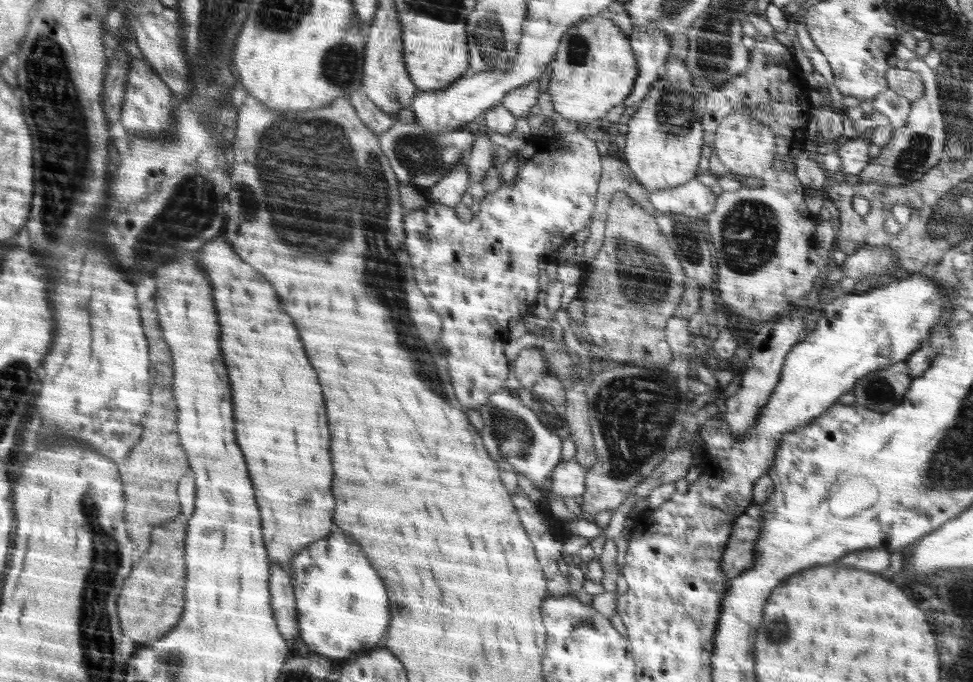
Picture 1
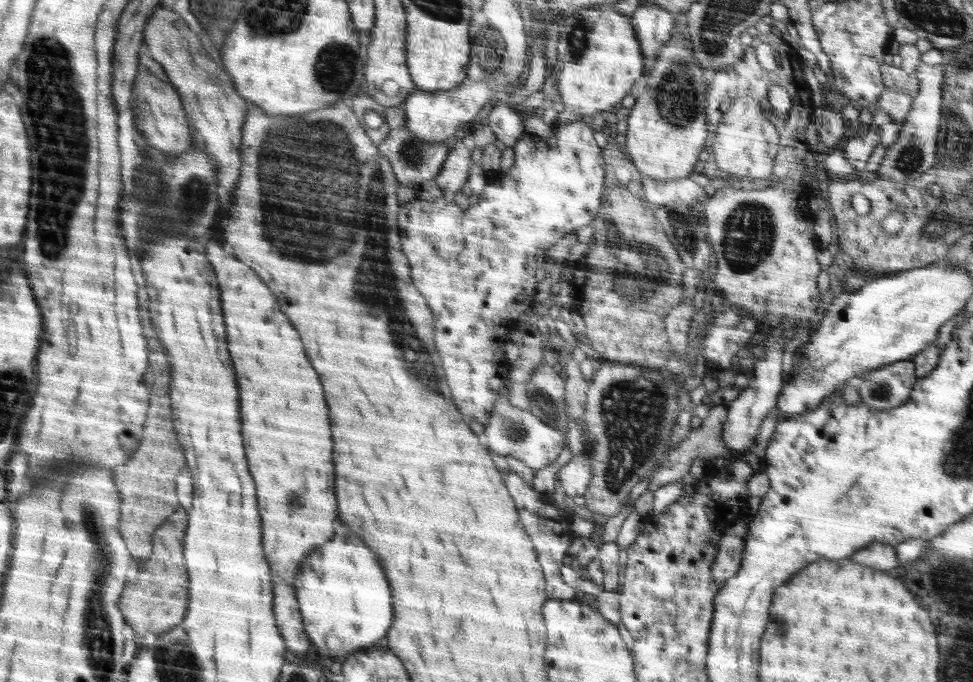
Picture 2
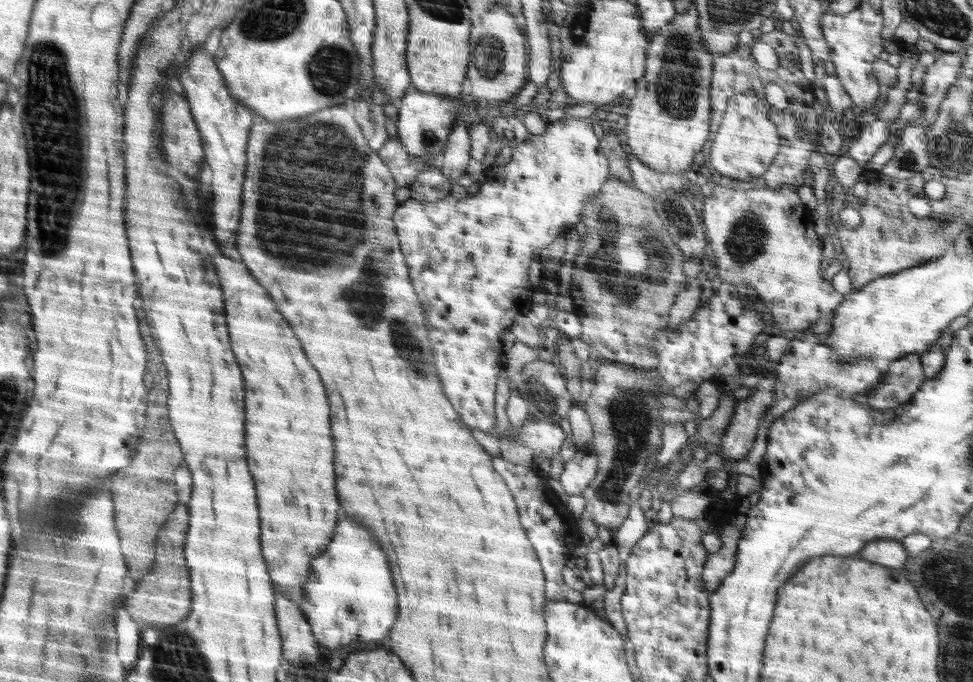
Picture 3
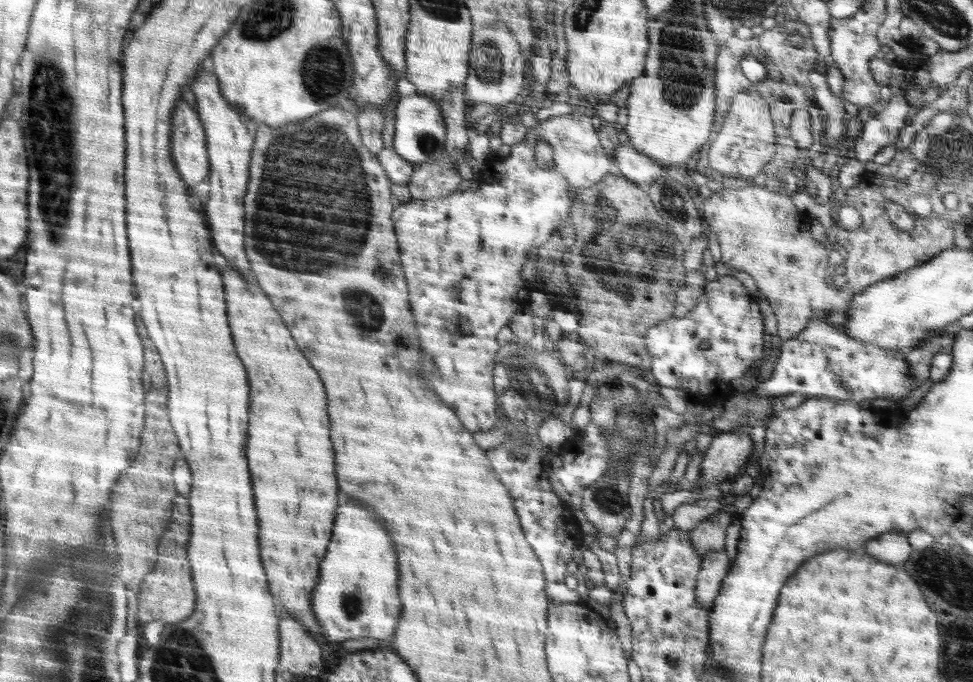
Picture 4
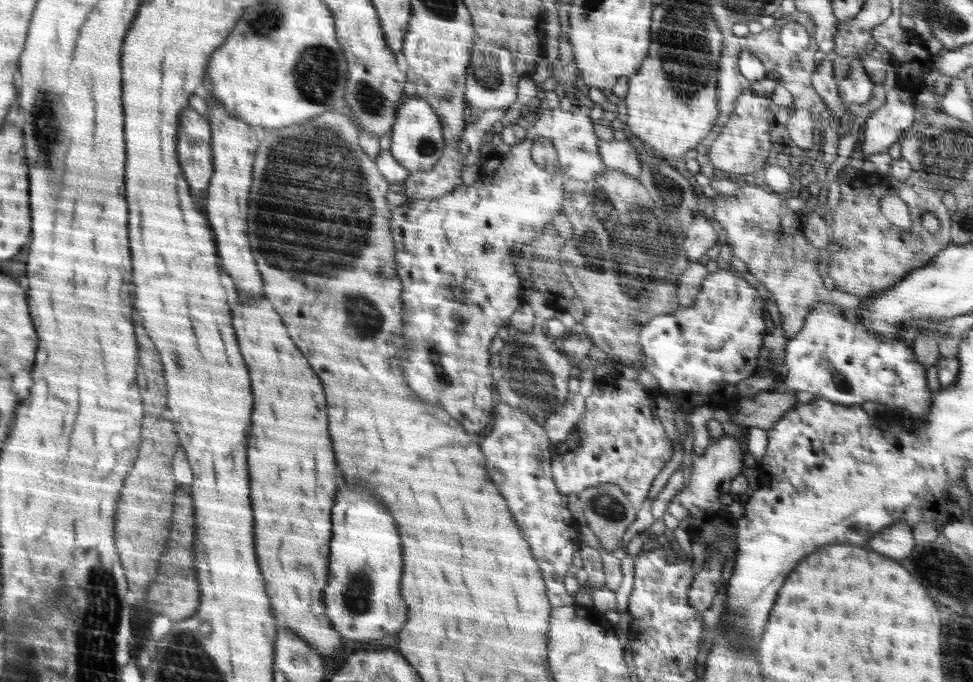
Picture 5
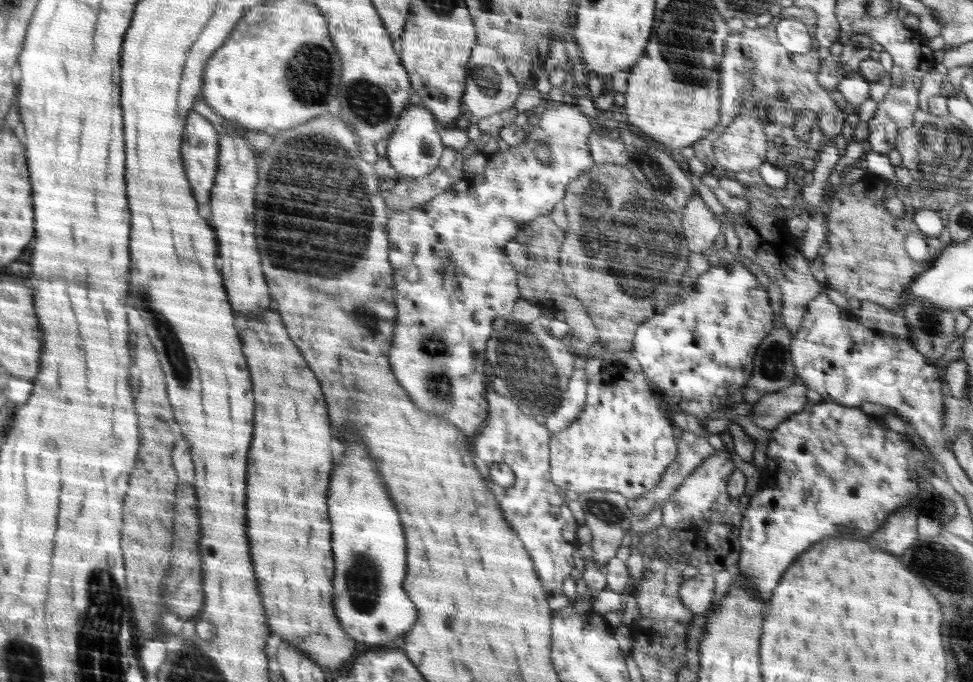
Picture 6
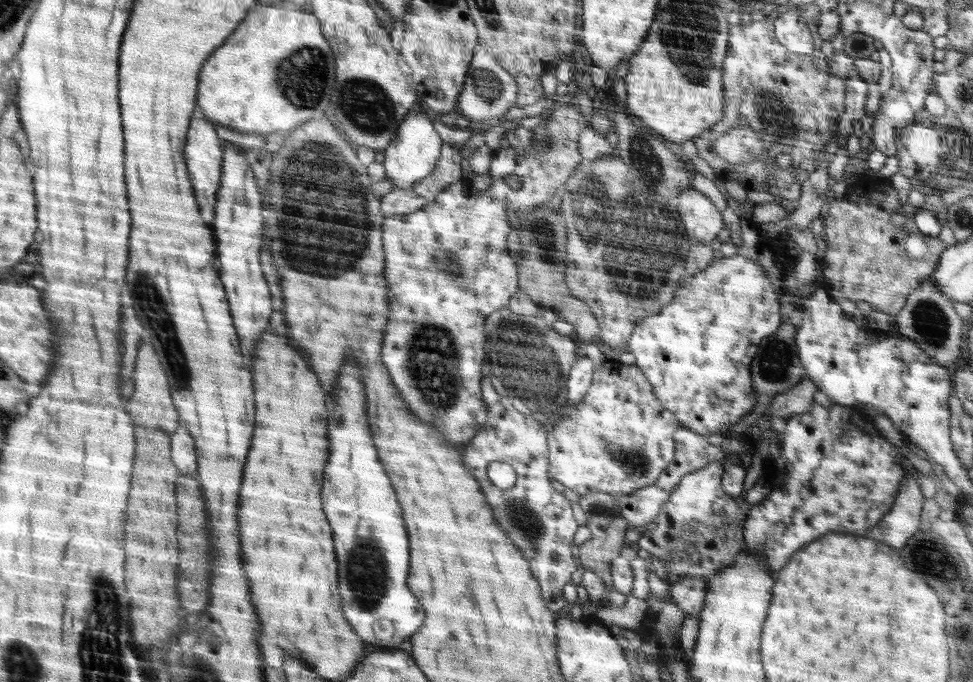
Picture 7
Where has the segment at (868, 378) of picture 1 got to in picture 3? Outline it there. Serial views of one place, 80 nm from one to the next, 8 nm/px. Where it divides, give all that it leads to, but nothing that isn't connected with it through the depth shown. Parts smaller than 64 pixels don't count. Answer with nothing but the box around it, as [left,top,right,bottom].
[865,353,927,411]

